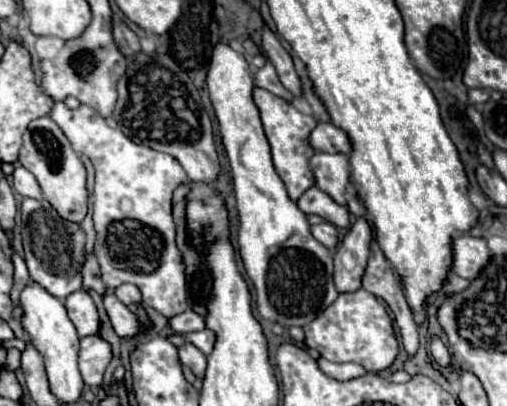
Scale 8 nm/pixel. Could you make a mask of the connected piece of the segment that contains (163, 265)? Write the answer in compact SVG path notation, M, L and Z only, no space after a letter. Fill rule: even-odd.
M56 103L50 119L58 123L58 127L64 131L76 153L86 155L94 169L96 169L96 183L94 183L94 227L96 227L96 245L94 253L100 263L100 277L108 289L114 289L122 283L134 283L140 293L142 301L148 307L154 307L164 317L174 317L188 309L188 295L186 295L186 275L184 275L184 263L182 255L174 243L176 227L172 221L172 193L178 185L188 183L188 175L184 173L182 165L160 151L154 151L144 145L136 145L130 141L120 129L108 127L106 119L92 109L90 105L80 105L76 109L68 109L64 103Z

